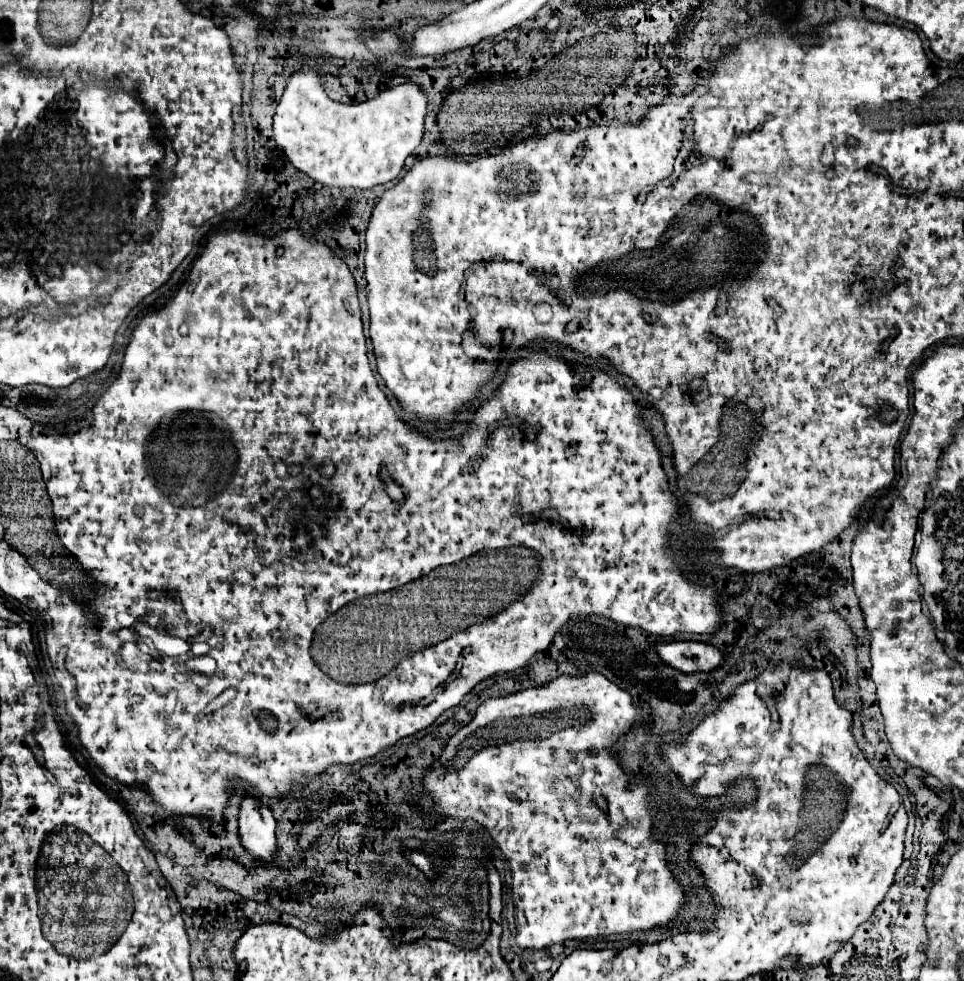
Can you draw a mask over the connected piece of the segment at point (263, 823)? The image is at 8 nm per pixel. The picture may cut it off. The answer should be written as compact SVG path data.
M244 795L238 813L242 845L260 861L272 861L276 853L276 819L272 809L252 795Z

